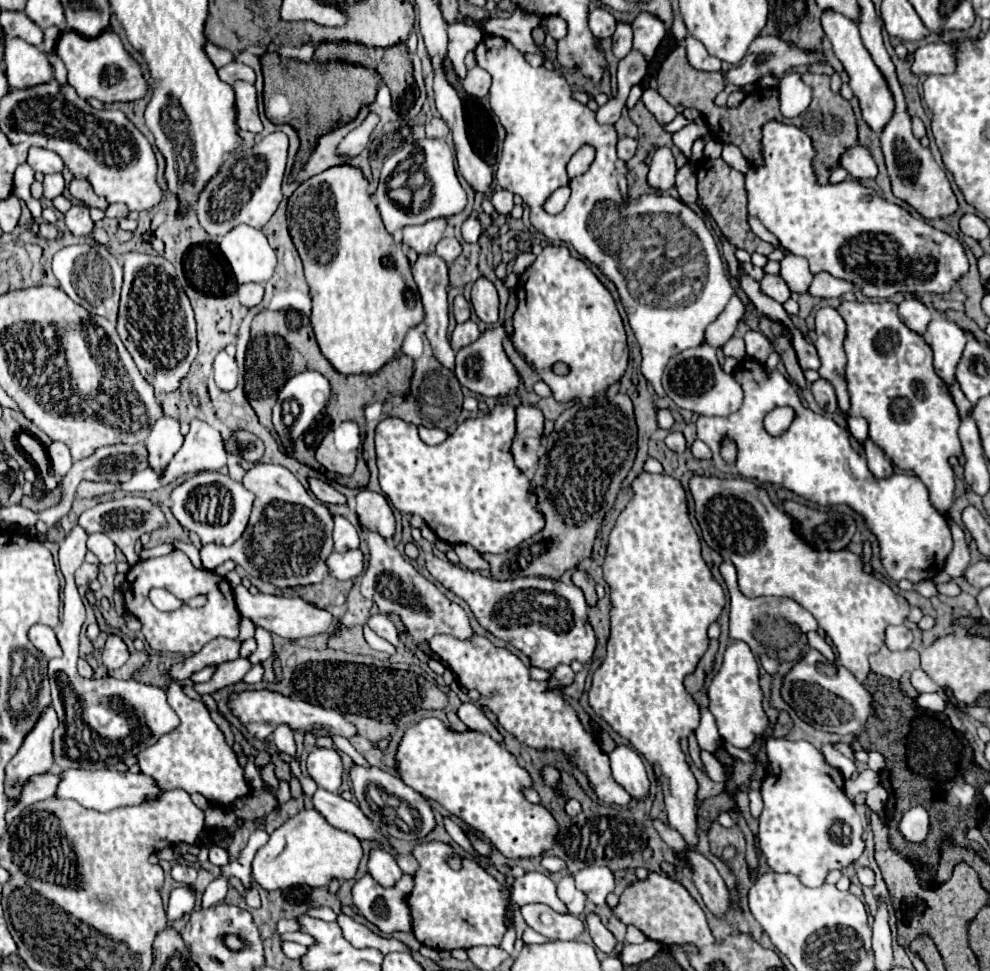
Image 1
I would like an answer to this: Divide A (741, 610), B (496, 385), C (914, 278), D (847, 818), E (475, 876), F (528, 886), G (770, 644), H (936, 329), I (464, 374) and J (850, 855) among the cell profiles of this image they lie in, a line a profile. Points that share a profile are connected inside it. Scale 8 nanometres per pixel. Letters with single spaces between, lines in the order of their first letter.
A G
B I
C
D J
E
F
H

